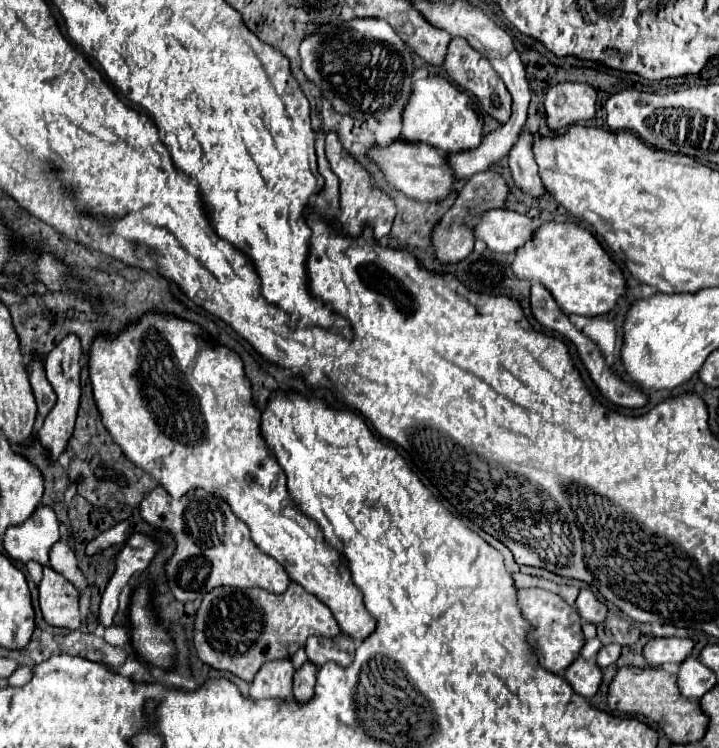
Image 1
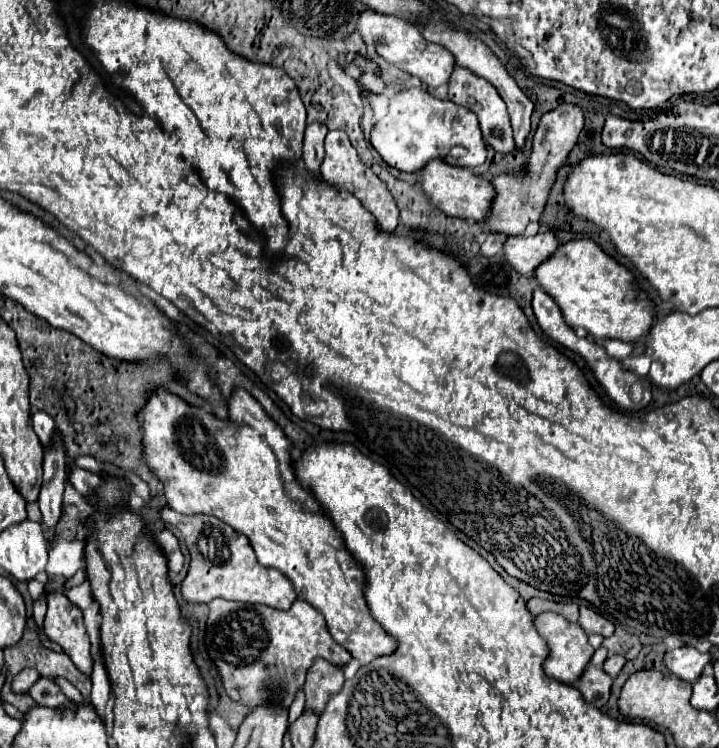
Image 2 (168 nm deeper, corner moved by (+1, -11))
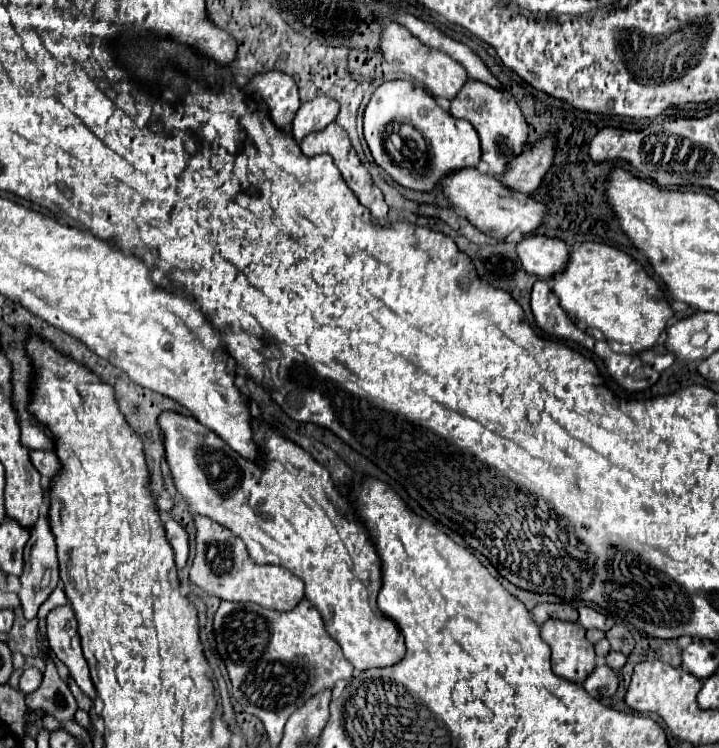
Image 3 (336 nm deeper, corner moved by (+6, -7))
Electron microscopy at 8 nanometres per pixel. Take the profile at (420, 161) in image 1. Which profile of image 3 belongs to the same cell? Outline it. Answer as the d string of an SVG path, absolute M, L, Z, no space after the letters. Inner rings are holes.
M465 167L461 171L447 173L441 179L441 189L449 203L467 215L471 225L475 225L479 231L487 235L493 235L499 241L515 229L519 229L521 233L531 233L541 225L541 219L545 215L545 207L541 207L541 203L537 203L531 195L513 193L493 175L485 175L475 167Z

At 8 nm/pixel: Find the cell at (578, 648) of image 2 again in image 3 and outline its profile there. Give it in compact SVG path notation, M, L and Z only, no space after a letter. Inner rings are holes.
M547 619L541 625L541 637L551 647L551 667L553 667L553 673L563 677L563 679L567 679L567 681L571 681L571 683L579 683L581 685L585 681L585 677L595 667L595 651L593 651L593 645L585 637L585 629L579 623Z

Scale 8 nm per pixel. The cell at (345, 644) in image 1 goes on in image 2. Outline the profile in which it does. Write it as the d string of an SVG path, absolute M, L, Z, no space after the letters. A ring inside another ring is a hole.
M318 659L306 677L304 711L314 711L320 715L324 711L328 699L332 695L336 695L342 689L342 685L344 685L342 667L334 667L330 663L324 663L322 659Z

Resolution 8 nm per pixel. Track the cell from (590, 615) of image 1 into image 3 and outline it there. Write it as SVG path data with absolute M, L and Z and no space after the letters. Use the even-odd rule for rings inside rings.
M581 605L579 609L579 623L585 627L585 629L601 629L601 631L609 631L615 621L611 617L605 617L603 613L599 613L597 609L593 607L587 607L587 605Z

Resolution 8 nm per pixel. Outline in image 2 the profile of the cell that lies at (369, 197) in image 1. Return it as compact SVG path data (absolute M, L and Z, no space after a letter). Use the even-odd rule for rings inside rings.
M328 131L326 135L326 155L324 155L324 161L320 165L320 173L322 173L322 179L326 179L330 185L336 185L336 187L346 187L354 197L360 199L360 203L376 217L378 225L386 231L386 233L394 233L396 225L398 225L398 207L394 203L394 197L390 195L388 187L372 173L370 167L366 167L356 149L350 145L348 141L348 135L344 131Z

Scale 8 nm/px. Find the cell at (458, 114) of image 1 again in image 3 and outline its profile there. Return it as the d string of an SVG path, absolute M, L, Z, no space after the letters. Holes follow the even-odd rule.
M405 79L387 81L373 91L363 115L363 135L375 163L399 185L415 191L431 191L445 173L477 167L481 161L479 137L473 125L455 119L423 87ZM403 125L409 131L399 131Z

